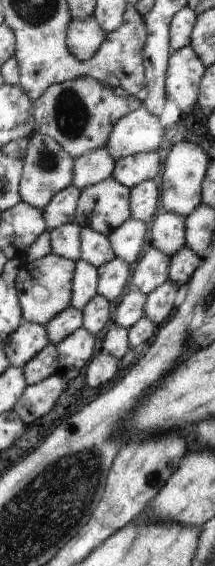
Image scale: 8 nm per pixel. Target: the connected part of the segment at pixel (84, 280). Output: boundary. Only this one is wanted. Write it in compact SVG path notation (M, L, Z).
M83 259L77 260L73 277L70 307L83 311L86 304L99 293L99 272L96 266Z

